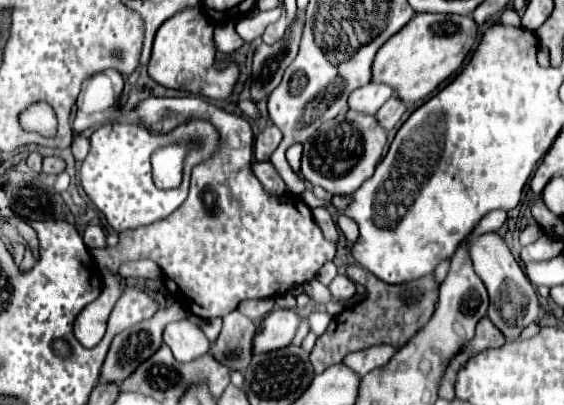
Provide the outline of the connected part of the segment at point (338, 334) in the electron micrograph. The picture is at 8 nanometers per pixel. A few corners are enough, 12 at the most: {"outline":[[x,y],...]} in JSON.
{"outline":[[433,274],[387,286],[337,314],[309,356],[315,374],[377,344],[405,346],[437,306]]}

